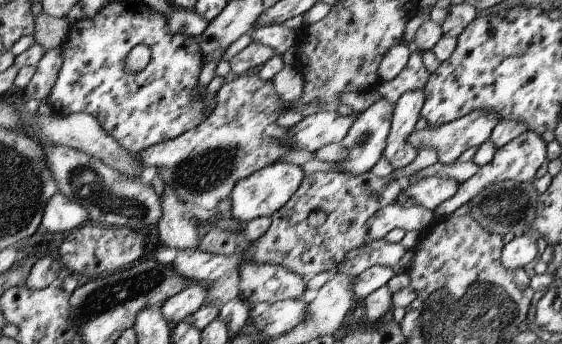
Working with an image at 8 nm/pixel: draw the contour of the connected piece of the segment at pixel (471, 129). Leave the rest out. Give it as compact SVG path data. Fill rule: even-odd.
M473 110L469 114L465 114L463 118L457 118L449 124L441 124L441 126L427 126L419 132L411 132L407 136L407 142L411 148L415 148L417 152L419 150L435 150L437 156L439 156L439 162L449 166L449 164L455 164L459 160L459 156L469 150L469 148L479 148L483 142L491 140L491 132L493 128L501 122L499 114L495 114L493 110Z

